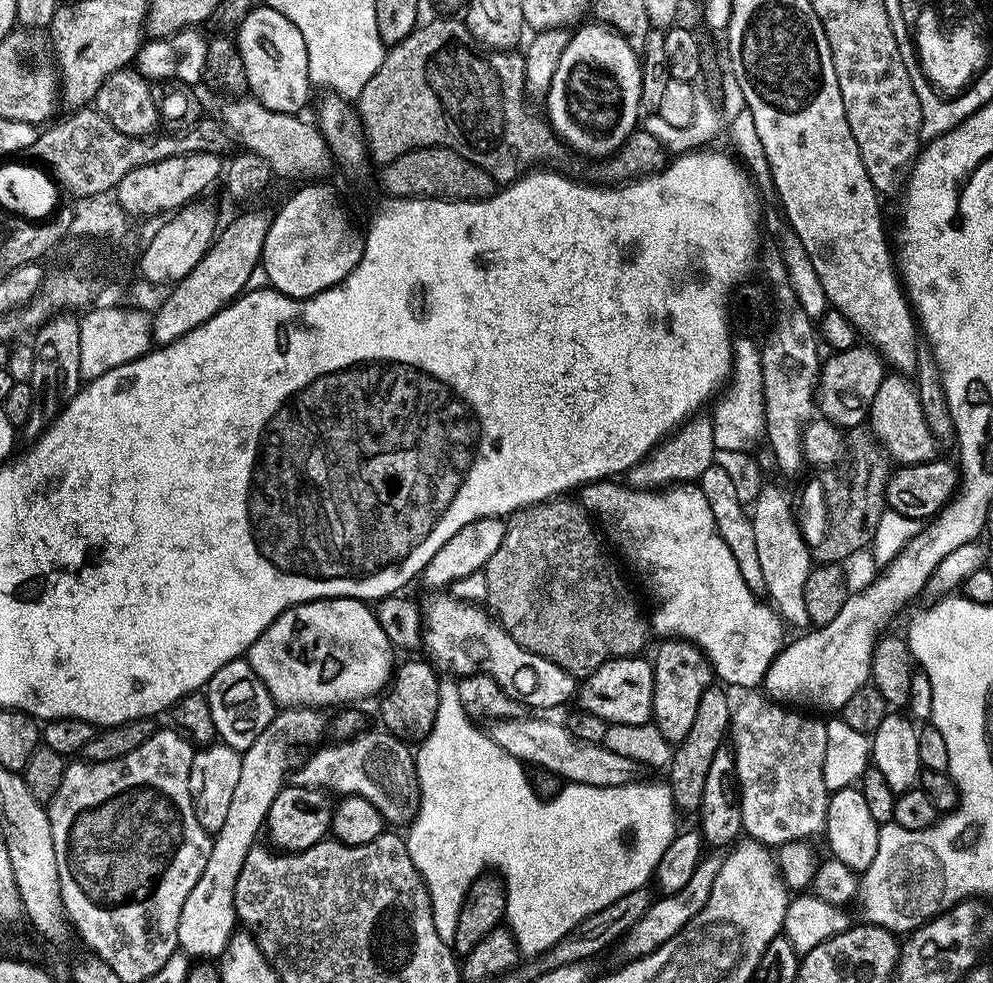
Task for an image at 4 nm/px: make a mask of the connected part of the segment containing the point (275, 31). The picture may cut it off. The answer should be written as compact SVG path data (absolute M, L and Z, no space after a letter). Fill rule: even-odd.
M256 6L238 27L238 43L251 95L278 114L300 116L312 96L314 85L310 74L310 54L302 30L278 10ZM240 34L240 36L239 36Z

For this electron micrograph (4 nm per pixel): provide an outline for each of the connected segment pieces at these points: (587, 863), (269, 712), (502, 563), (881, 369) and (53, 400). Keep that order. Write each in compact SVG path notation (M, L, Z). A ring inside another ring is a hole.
M452 682L441 683L440 685L440 705L438 706L438 718L434 722L434 730L419 745L416 757L416 773L420 783L420 808L416 812L416 819L412 821L406 832L410 858L414 858L414 866L423 874L424 881L428 887L428 893L432 899L432 909L434 910L434 926L438 926L438 934L443 940L451 941L448 934L448 928L452 928L452 916L460 916L460 907L463 900L460 898L460 892L464 888L470 890L472 883L489 870L495 870L502 877L504 888L508 892L508 915L506 917L507 927L513 936L516 937L516 944L520 948L521 957L540 958L552 948L559 945L563 939L566 939L584 920L591 915L598 914L599 911L606 910L613 906L614 902L626 898L628 894L649 887L653 883L656 869L662 862L662 854L670 850L670 842L674 842L678 835L676 828L676 816L678 809L674 798L672 797L671 787L660 784L640 784L633 782L624 785L621 788L595 788L594 786L571 784L562 789L553 800L539 800L536 792L532 789L532 784L528 781L525 765L520 763L510 754L506 753L492 740L491 735L479 732L475 728L473 721L467 712L462 710L460 703L460 685Z
M241 658L222 666L218 674L209 682L206 695L210 702L210 710L214 714L214 726L216 727L217 737L226 747L232 747L234 751L241 754L250 750L262 734L274 722L278 715L278 705L276 699L266 690L262 678L254 674L252 665L247 659Z
M572 498L548 500L545 504L535 504L533 508L523 508L507 521L507 526L508 533L502 542L502 547L499 548L498 554L494 554L494 558L490 558L487 568L482 573L482 579L488 583L489 605L487 604L487 607L491 615L503 626L506 634L514 638L514 642L518 642L518 646L530 650L530 654L538 658L546 658L546 662L554 662L554 666L558 666L562 671L569 672L577 678L593 676L595 672L602 670L602 666L609 660L621 660L624 656L640 656L643 653L643 648L648 644L648 636L650 637L649 621L645 613L644 616L640 613L640 604L636 601L635 594L628 589L623 574L612 565L612 560L608 557L599 534L596 533L597 521L584 509L583 503L576 501L575 504Z
M857 346L829 356L829 360L827 357L820 369L816 393L819 415L842 430L863 429L869 423L874 398L878 395L886 375L884 359L871 346Z
M72 314L53 316L39 332L35 333L34 351L34 410L30 414L30 422L22 429L22 436L28 442L35 442L47 432L48 427L61 416L74 402L82 387L82 334L80 320Z

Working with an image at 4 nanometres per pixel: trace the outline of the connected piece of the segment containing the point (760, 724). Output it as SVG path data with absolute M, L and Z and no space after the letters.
M767 695L745 696L741 704L739 701L735 705L730 733L740 779L744 831L768 846L811 841L811 836L821 835L828 823L830 793L823 773L828 725L769 700Z

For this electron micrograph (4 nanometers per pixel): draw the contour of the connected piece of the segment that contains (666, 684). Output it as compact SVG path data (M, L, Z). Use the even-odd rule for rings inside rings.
M668 638L663 641L660 653L654 656L656 669L654 680L654 714L655 726L673 746L682 742L698 715L698 705L702 703L702 694L713 687L714 673L712 664L704 651L688 640Z

